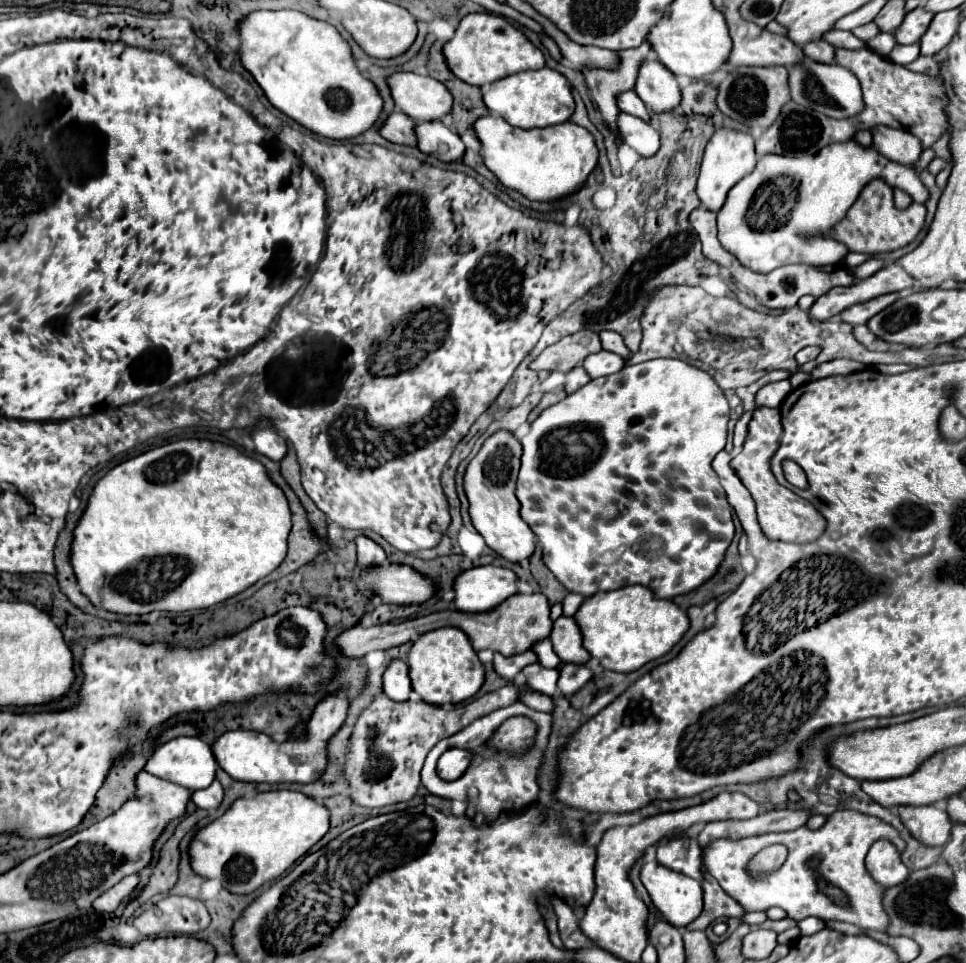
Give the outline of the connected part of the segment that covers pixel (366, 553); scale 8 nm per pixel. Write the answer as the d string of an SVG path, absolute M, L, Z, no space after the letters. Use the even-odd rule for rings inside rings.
M360 534L356 538L356 546L358 546L358 566L356 566L358 570L372 566L372 564L384 564L386 562L386 552L372 538Z

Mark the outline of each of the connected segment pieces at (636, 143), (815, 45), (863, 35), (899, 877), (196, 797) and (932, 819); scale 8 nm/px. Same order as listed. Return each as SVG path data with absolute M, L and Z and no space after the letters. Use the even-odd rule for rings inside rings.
M622 112L618 116L618 128L624 144L632 146L642 158L650 158L660 150L660 134L648 122Z
M810 42L808 46L802 48L804 54L816 62L824 62L824 64L834 64L836 62L836 46L830 42Z
M871 22L868 25L858 27L851 32L859 39L868 42L868 40L875 37L880 32L880 30L874 22Z
M890 840L874 842L866 856L866 868L882 886L896 886L908 878L910 870L902 864L900 852Z
M214 780L208 788L204 790L196 790L192 794L192 802L198 806L198 808L204 808L204 810L216 810L224 800L224 790L220 786L218 780Z
M898 806L898 816L912 836L926 846L942 846L950 838L948 812L936 806Z

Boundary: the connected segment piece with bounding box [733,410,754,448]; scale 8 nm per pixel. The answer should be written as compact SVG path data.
M750 410L750 412L744 412L744 414L742 414L742 418L736 422L736 426L734 426L733 430L734 448L742 448L744 440L746 440L746 428L748 428L748 422L750 422L752 414L754 414L754 410Z

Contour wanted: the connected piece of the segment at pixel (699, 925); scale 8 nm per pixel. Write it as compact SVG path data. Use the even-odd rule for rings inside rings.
M704 870L704 910L702 914L686 926L686 930L706 930L718 918L742 918L746 910L724 890L720 890L718 882Z

